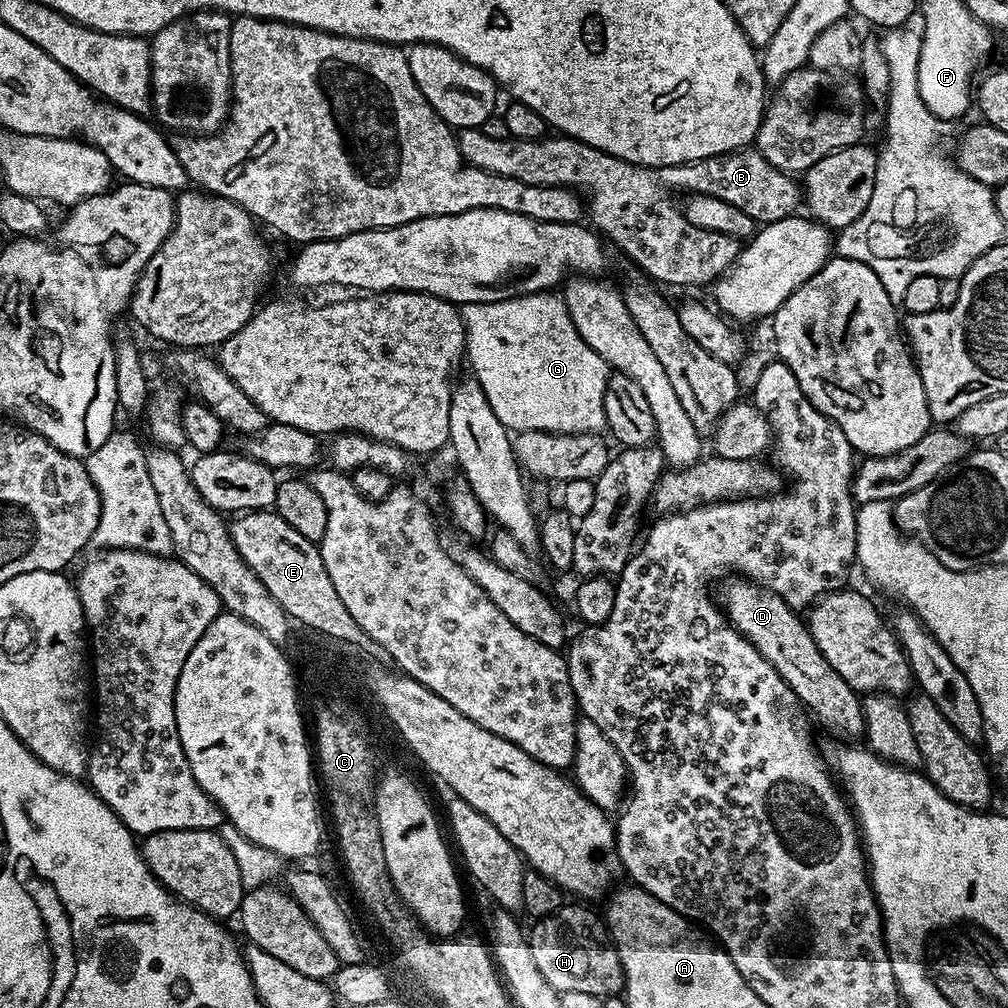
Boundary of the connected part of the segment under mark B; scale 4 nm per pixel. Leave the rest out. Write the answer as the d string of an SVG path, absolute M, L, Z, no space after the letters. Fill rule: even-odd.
M755 147L739 152L727 152L705 160L692 160L688 164L675 164L663 169L664 184L668 188L681 188L684 194L710 195L730 202L756 221L757 225L773 224L793 215L802 204L802 188L787 172L780 172Z

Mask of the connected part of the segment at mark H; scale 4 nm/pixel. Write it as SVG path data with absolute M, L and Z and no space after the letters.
M568 902L554 915L533 923L536 925L527 937L530 953L543 978L559 994L579 990L582 994L594 994L601 998L620 996L624 990L620 955L610 943L603 919L588 908L591 907L580 902Z

